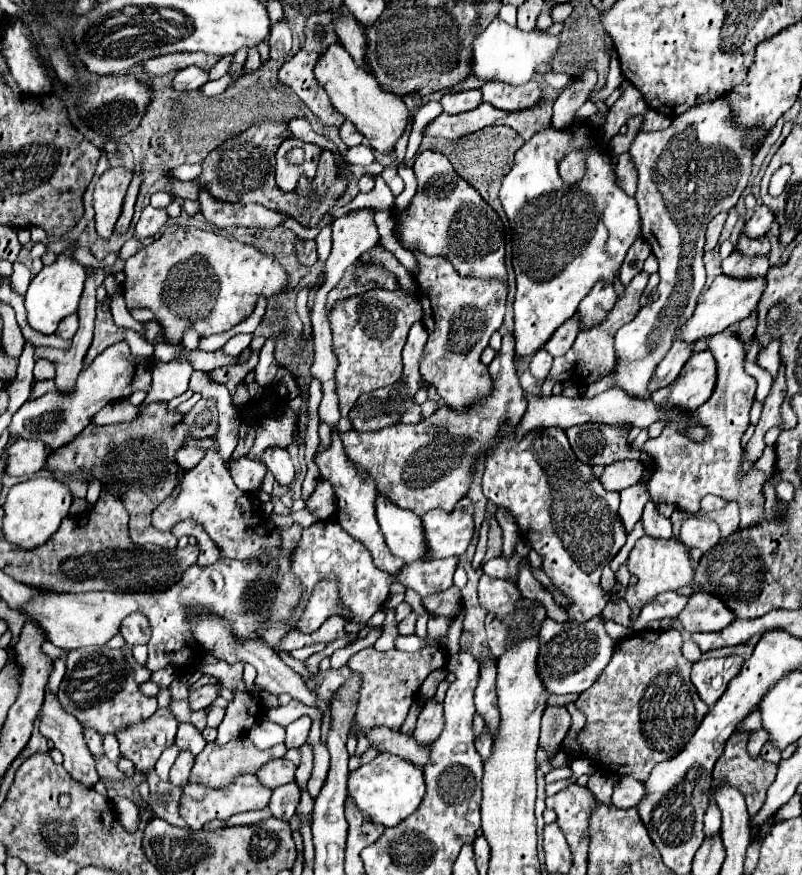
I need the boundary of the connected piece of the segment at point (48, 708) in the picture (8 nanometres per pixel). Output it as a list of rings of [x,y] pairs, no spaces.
[[[50,690],[46,692],[44,706],[42,706],[40,714],[38,714],[38,720],[40,720],[40,734],[44,738],[52,740],[54,748],[58,748],[64,754],[64,768],[72,774],[72,778],[80,780],[82,786],[92,788],[100,780],[100,776],[98,776],[98,772],[94,768],[94,758],[92,758],[92,754],[90,754],[90,750],[88,750],[88,746],[84,742],[82,726],[80,726],[80,722],[76,722],[76,718],[72,718],[72,714],[64,712],[62,704],[58,702],[58,696],[52,694]]]

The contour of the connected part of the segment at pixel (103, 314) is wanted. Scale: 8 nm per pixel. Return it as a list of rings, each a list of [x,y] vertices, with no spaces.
[[[110,296],[104,298],[104,302],[98,302],[96,308],[96,330],[94,330],[94,340],[92,346],[86,352],[84,358],[84,366],[92,364],[92,360],[98,356],[100,350],[106,350],[108,346],[122,342],[124,340],[124,330],[116,328],[116,324],[112,322],[112,314],[110,314]]]

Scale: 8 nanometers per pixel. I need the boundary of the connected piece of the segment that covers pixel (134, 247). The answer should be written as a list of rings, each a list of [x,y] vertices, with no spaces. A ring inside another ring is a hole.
[[[150,237],[142,241],[138,241],[135,238],[131,238],[124,243],[118,256],[120,256],[121,259],[127,259],[133,256],[134,254],[136,254],[136,252],[138,252],[140,248],[147,246],[148,244],[152,243],[154,240],[155,240],[154,237]]]

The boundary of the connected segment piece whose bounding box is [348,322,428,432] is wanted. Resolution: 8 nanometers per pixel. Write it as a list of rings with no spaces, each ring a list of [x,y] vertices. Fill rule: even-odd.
[[[416,322],[412,328],[410,328],[410,334],[408,334],[408,340],[406,340],[406,346],[404,346],[404,374],[400,378],[400,382],[396,382],[396,386],[386,386],[386,388],[378,388],[372,398],[370,394],[362,394],[356,404],[352,406],[350,414],[348,414],[348,420],[352,422],[352,428],[358,430],[358,432],[370,432],[370,430],[382,430],[386,426],[392,426],[398,422],[400,414],[412,406],[412,398],[414,394],[418,392],[418,384],[420,384],[420,372],[418,372],[418,366],[420,366],[420,354],[424,350],[424,342],[428,340],[428,334],[426,334],[426,328],[422,322]]]

